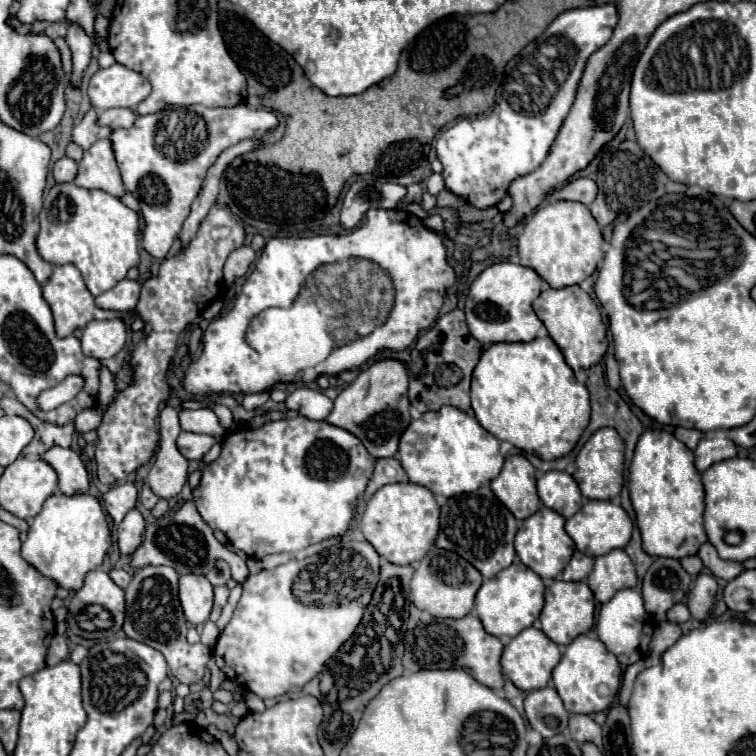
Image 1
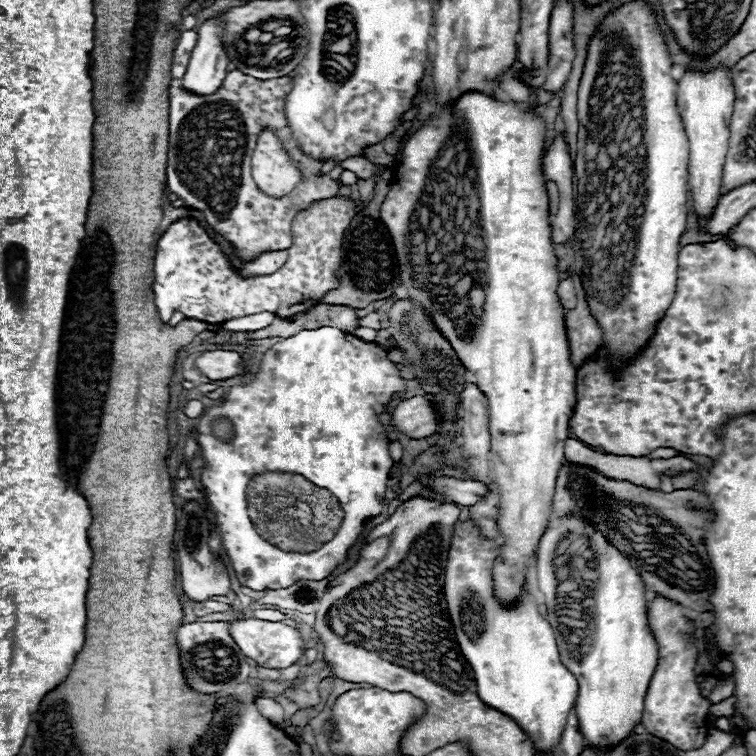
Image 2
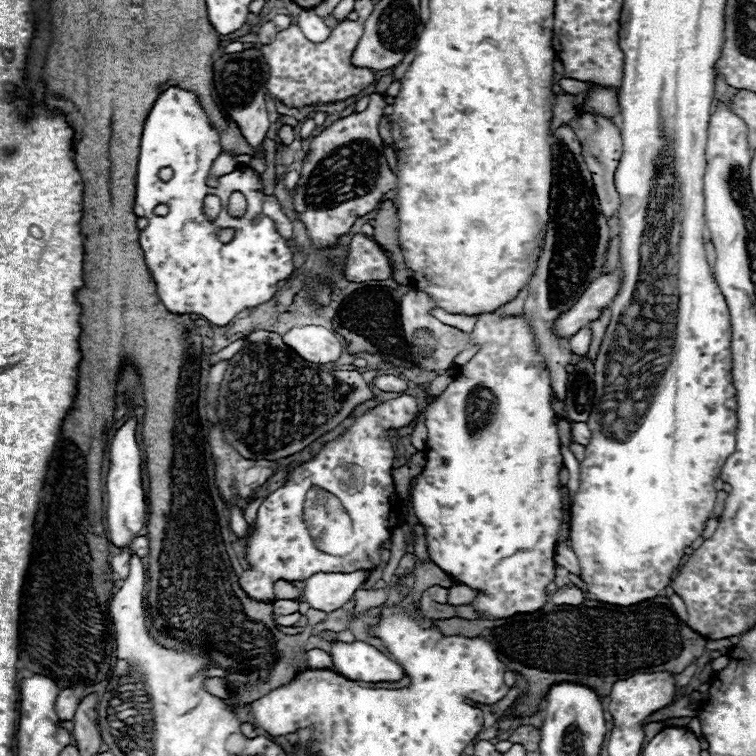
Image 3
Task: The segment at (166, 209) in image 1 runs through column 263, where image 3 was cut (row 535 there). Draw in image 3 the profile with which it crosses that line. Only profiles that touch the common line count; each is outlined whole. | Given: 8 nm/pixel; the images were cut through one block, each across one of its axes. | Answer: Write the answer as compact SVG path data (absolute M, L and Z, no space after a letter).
M130 414L126 422L114 432L108 443L107 453L110 459L110 468L106 476L106 492L108 492L108 508L106 508L106 524L110 542L116 548L130 548L132 540L146 524L146 496L142 488L142 454L136 442L136 418Z

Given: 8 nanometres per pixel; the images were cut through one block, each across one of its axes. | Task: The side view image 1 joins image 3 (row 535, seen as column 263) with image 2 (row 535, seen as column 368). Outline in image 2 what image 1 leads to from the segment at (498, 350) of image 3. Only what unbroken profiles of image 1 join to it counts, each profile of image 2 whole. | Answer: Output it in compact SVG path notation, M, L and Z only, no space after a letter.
M470 520L456 522L450 558L446 564L446 582L444 582L450 618L456 630L456 640L460 644L460 650L474 670L478 696L482 698L482 702L510 716L528 734L528 738L532 740L538 752L550 752L556 750L560 744L560 736L566 728L568 712L572 710L578 696L578 682L570 674L570 670L562 666L556 648L554 630L550 622L538 614L536 602L532 600L530 592L524 592L518 606L508 610L496 602L492 594L492 566L498 552L500 552L498 542L482 538Z

